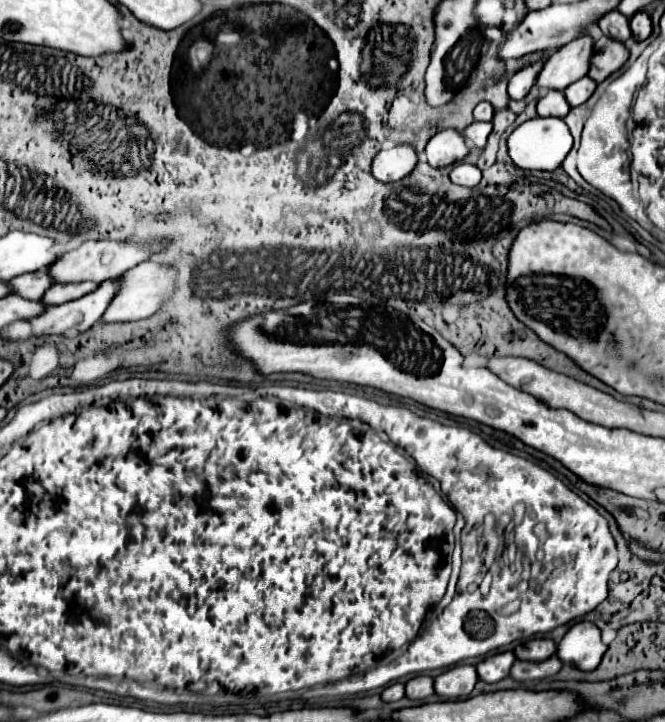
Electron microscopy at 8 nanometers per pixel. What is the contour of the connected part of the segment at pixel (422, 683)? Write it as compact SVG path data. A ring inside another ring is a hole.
M418 675L406 683L406 697L408 699L426 699L434 693L434 679L426 675Z

